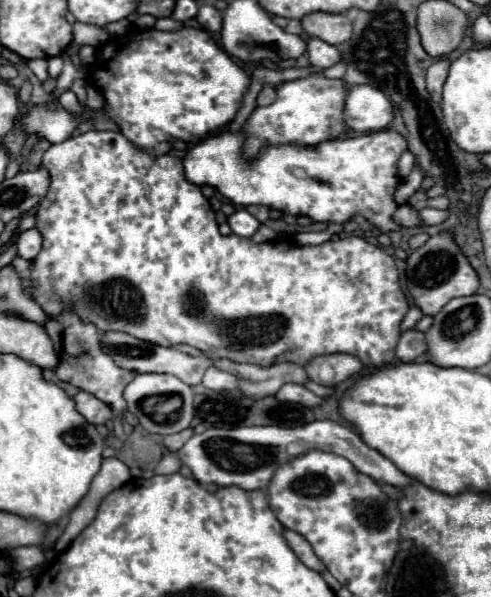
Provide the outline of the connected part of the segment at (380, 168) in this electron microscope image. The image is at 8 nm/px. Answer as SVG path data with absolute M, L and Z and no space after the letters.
M380 130L380 132L368 132L356 138L344 138L344 140L328 140L318 146L266 146L262 148L260 156L254 160L244 160L242 156L242 142L244 134L220 134L210 136L204 142L194 144L186 156L184 156L184 170L186 178L192 184L210 184L220 190L222 196L232 200L240 206L250 204L262 204L268 208L276 208L280 212L292 214L292 216L310 216L316 222L336 222L344 224L352 216L362 216L382 232L398 230L400 226L394 222L392 214L396 212L394 204L394 192L400 184L396 162L404 150L408 150L408 144L402 134L394 130Z

